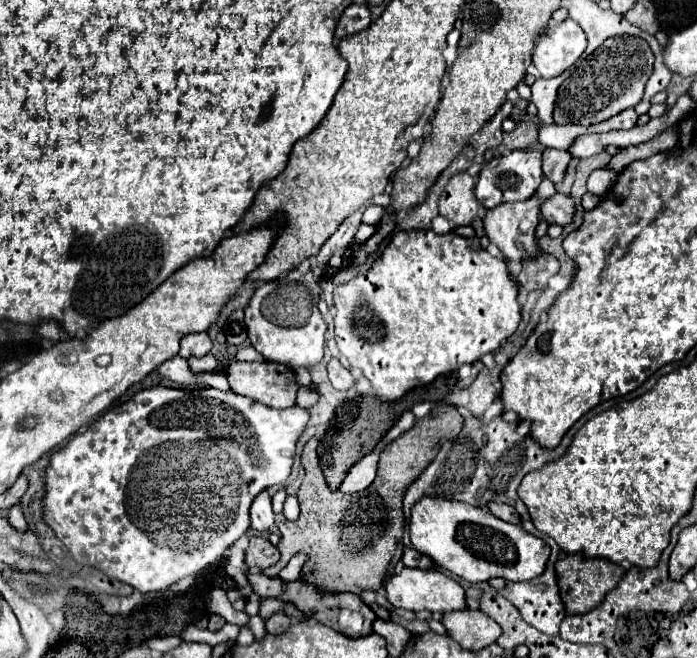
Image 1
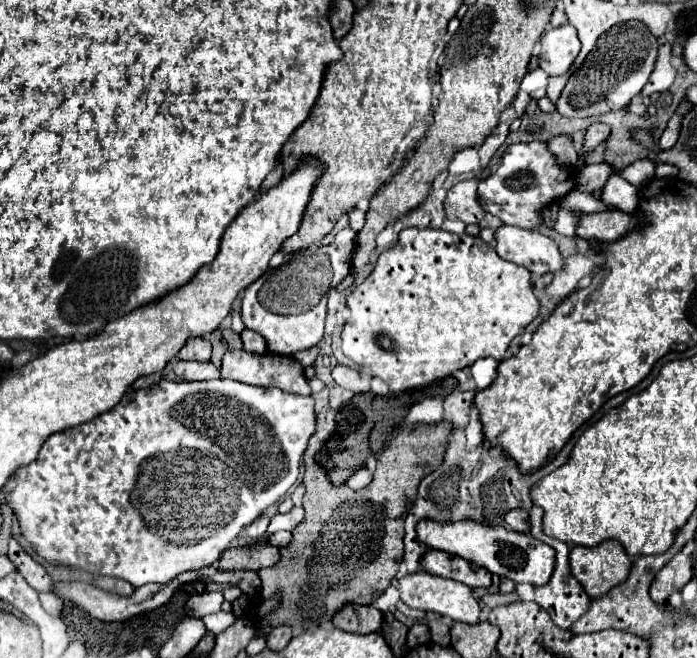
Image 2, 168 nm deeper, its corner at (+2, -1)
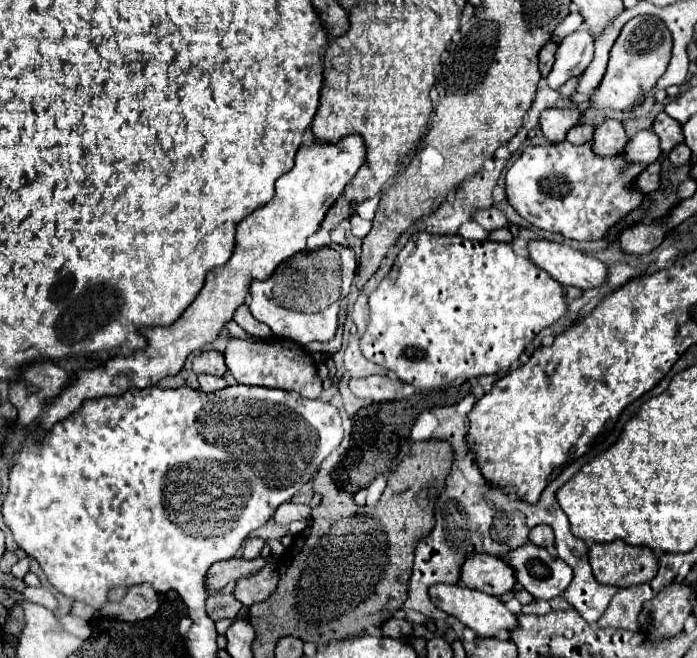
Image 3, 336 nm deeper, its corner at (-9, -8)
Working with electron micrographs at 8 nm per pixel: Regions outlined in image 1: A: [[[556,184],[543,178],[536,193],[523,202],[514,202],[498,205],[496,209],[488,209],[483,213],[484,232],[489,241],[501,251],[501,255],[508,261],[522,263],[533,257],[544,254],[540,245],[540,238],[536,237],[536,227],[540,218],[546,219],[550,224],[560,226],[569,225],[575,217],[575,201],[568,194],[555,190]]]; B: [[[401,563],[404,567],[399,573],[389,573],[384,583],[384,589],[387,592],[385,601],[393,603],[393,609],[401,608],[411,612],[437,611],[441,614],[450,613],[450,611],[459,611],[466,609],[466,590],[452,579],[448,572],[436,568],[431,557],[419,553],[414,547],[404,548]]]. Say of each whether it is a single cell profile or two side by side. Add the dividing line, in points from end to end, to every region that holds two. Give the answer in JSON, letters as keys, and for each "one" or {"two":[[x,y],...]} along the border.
{"A":{"two":[[558,192],[555,192],[541,205],[540,217]]},"B":{"two":[[405,567],[420,568],[434,567]]}}

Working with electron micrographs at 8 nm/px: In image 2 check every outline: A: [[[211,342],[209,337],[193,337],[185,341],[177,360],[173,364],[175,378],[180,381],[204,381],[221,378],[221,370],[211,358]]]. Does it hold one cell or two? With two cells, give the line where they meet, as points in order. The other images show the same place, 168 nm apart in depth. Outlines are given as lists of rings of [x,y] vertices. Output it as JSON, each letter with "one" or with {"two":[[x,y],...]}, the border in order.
{"A":{"two":[[180,360],[195,360],[210,361]]}}

